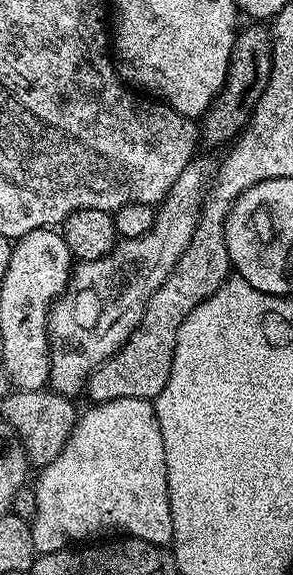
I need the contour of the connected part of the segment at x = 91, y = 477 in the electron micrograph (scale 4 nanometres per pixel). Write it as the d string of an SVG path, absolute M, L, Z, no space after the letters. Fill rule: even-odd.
M113 399L95 403L90 406L92 409L87 414L80 416L75 422L73 431L61 447L61 455L53 459L53 463L42 466L38 470L39 478L33 481L33 488L36 493L37 513L36 519L31 523L33 531L33 543L35 544L36 554L52 553L58 549L66 549L76 543L87 543L92 539L99 539L102 533L107 535L122 535L123 537L136 537L142 541L148 541L154 545L164 547L171 545L173 539L173 515L169 507L169 483L167 482L167 468L165 467L165 443L161 443L161 427L157 423L154 404L148 399Z

